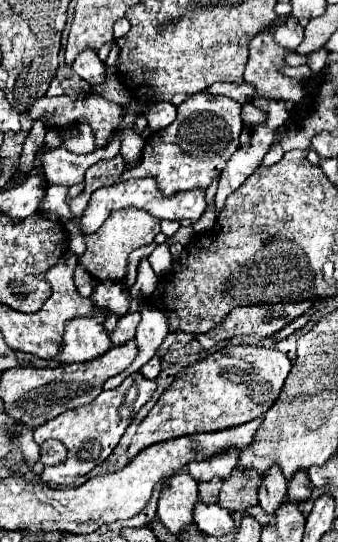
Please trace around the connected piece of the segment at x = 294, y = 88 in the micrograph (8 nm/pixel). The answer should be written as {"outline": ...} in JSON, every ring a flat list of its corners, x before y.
{"outline":[[273,27,259,33,249,45,249,63,245,69,245,81,255,85,255,97,267,97,277,101,299,101,303,97,301,83,283,77,277,69,285,63,285,53,281,45,273,39]]}

